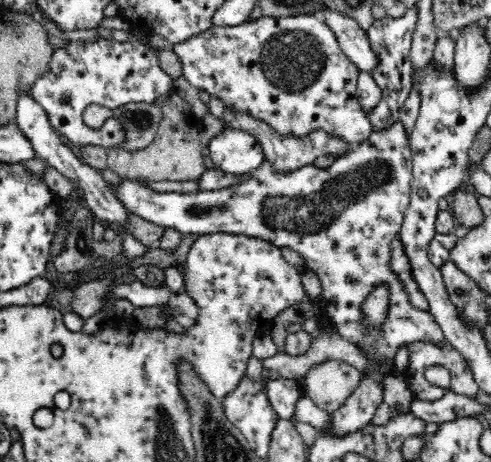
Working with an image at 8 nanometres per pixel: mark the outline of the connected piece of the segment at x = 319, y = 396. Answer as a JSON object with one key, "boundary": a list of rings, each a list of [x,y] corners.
{"boundary":[[[327,360],[310,368],[301,379],[306,396],[330,414],[356,390],[361,374],[344,361]]]}

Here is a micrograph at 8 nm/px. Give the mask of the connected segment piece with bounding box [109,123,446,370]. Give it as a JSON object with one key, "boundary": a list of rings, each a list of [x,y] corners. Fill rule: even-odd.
{"boundary":[[[397,123],[388,129],[373,130],[366,140],[336,157],[330,166],[323,169],[306,164],[300,168],[280,171],[265,157],[261,165],[244,181],[229,185],[228,188],[195,193],[162,193],[140,185],[137,181],[124,179],[109,189],[129,213],[138,214],[160,227],[198,236],[217,233],[250,236],[296,252],[321,281],[321,296],[330,302],[326,307],[326,315],[336,327],[337,334],[346,343],[365,352],[376,364],[383,364],[387,366],[387,370],[394,370],[393,360],[400,346],[423,340],[442,347],[446,342],[436,319],[429,311],[414,308],[401,281],[390,268],[391,243],[399,235],[410,202],[413,164],[407,132],[408,129]],[[380,288],[387,291],[387,309],[385,320],[374,327],[366,323],[363,306],[368,296]]]}

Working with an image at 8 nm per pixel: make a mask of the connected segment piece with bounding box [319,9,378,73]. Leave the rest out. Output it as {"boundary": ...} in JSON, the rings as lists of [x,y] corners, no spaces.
{"boundary":[[[336,9],[331,13],[319,14],[319,17],[330,25],[332,32],[339,41],[343,53],[361,70],[369,73],[377,64],[375,52],[372,52],[366,31],[350,17],[343,17]]]}

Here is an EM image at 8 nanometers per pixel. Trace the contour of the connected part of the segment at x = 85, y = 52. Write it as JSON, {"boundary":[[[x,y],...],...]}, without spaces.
{"boundary":[[[102,39],[89,43],[76,43],[68,41],[70,44],[66,48],[54,48],[48,70],[33,84],[31,88],[32,98],[41,105],[47,112],[50,126],[61,135],[73,148],[86,146],[101,146],[104,148],[114,147],[126,142],[126,129],[123,128],[120,117],[113,115],[108,118],[100,128],[88,128],[82,122],[82,112],[90,104],[98,104],[113,110],[122,108],[126,103],[150,103],[154,102],[159,96],[172,92],[173,79],[160,67],[160,62],[156,52],[148,45],[140,43],[139,40],[129,39],[124,42],[115,39]]]}

